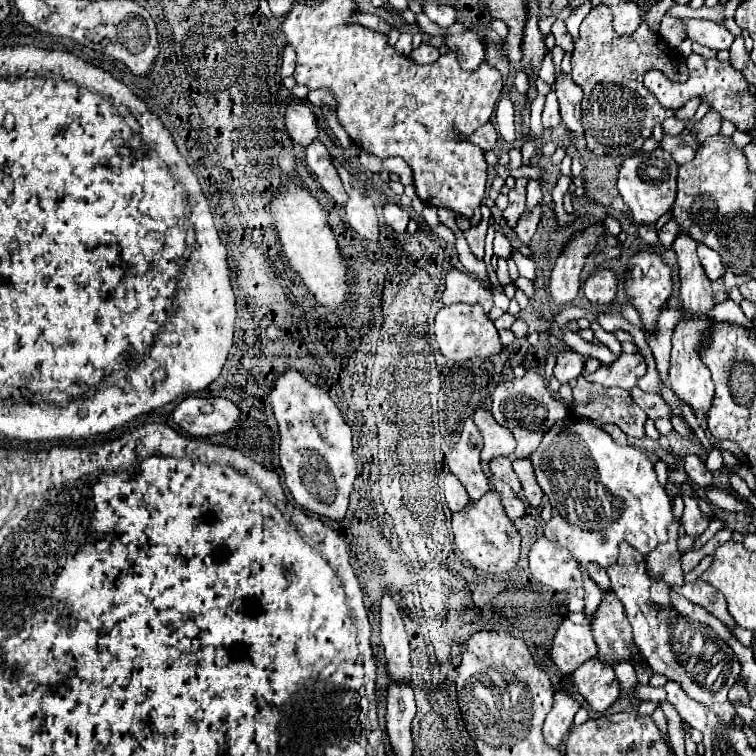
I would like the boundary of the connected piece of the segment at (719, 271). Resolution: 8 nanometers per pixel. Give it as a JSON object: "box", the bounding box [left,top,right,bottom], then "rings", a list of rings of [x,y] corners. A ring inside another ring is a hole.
{"box":[698,245,724,281],"rings":[[[698,245],[698,257],[700,257],[700,263],[708,275],[710,281],[716,281],[724,275],[724,267],[722,267],[722,261],[720,261],[720,255],[706,247],[706,245]]]}

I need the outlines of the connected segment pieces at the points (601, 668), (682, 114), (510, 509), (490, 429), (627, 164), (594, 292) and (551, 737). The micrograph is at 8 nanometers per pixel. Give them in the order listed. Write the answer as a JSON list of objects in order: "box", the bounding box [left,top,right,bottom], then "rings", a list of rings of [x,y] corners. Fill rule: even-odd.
[{"box":[572,659,620,713],"rings":[[[590,659],[572,673],[576,691],[590,703],[598,713],[604,713],[620,695],[620,685],[614,669],[600,663],[600,659]]]},{"box":[674,97,702,121],"rings":[[[696,97],[696,99],[690,99],[690,101],[688,101],[684,107],[676,109],[676,111],[674,111],[674,115],[676,115],[676,117],[680,117],[680,119],[684,119],[684,121],[690,121],[690,119],[694,117],[696,109],[700,107],[700,103],[702,103],[702,101],[700,101],[700,97]]]},{"box":[488,475,526,521],"rings":[[[488,475],[488,479],[490,479],[492,487],[500,493],[500,497],[502,497],[502,505],[504,505],[504,509],[506,509],[510,521],[514,521],[516,517],[522,517],[524,511],[526,511],[526,507],[524,507],[524,503],[514,495],[514,491],[512,491],[504,481],[494,479],[492,475]]]},{"box":[474,409,514,463],"rings":[[[478,409],[474,413],[474,423],[480,429],[484,437],[484,449],[482,449],[482,461],[490,463],[494,457],[514,455],[514,437],[506,427],[500,427],[492,413],[486,409]]]},{"box":[618,149,678,225],"rings":[[[654,149],[650,153],[636,153],[622,161],[618,173],[618,193],[622,195],[624,203],[630,207],[634,221],[638,225],[654,225],[674,203],[676,199],[676,173],[678,165],[664,149]]]},{"box":[584,269,618,303],"rings":[[[596,269],[584,283],[584,295],[592,303],[610,303],[618,291],[618,277],[610,269]]]},{"box":[544,691,580,747],"rings":[[[566,691],[554,693],[554,707],[546,715],[546,721],[544,721],[544,739],[548,745],[552,745],[552,747],[560,745],[560,741],[568,733],[578,709],[580,709],[580,705],[572,695],[568,695]]]}]

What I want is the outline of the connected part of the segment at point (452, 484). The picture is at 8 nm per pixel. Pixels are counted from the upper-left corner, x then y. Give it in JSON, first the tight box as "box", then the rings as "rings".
{"box":[444,473,470,511],"rings":[[[448,473],[444,479],[444,497],[446,497],[446,503],[452,511],[462,511],[470,501],[464,485],[452,473]]]}

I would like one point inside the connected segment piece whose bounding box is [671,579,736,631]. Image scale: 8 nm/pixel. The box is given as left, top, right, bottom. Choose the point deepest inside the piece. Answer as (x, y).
(698, 592)

